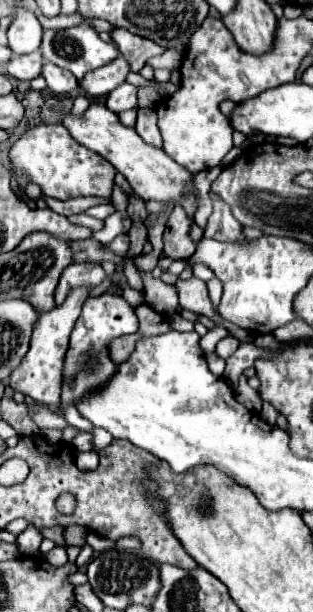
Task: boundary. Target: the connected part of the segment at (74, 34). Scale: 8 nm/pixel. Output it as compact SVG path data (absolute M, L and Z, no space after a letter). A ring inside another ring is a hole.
M74 26L74 28L66 28L66 30L46 30L44 38L42 38L42 56L46 60L50 60L52 64L70 70L78 82L82 82L84 74L112 62L118 56L118 48L114 44L102 42L98 32L90 26Z

